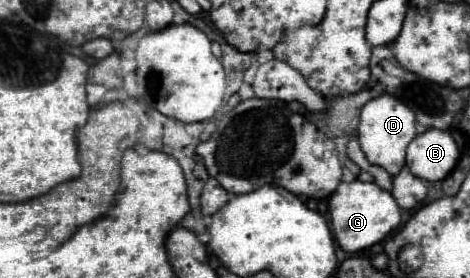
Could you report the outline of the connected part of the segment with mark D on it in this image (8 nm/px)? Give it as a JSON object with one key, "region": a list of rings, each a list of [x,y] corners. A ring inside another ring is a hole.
{"region":[[[380,95],[370,99],[364,107],[362,107],[362,115],[360,115],[360,123],[358,123],[358,141],[360,147],[366,155],[366,159],[370,163],[376,163],[380,167],[384,167],[390,175],[398,173],[404,167],[404,155],[406,155],[406,147],[408,143],[416,137],[416,117],[414,111],[410,107],[406,107],[400,99],[396,99],[394,95]]]}

